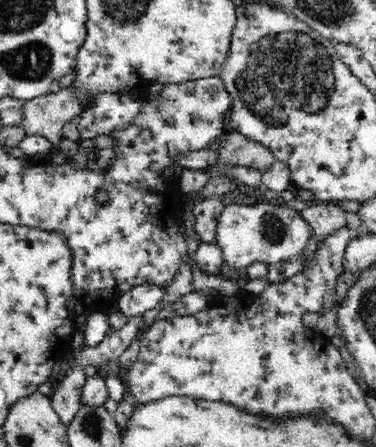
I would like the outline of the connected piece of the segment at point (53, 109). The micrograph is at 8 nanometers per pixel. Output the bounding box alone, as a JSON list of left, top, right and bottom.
[19,89,91,146]

